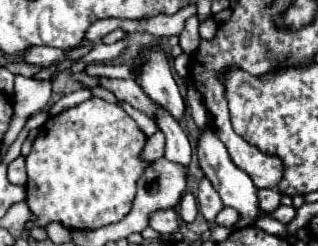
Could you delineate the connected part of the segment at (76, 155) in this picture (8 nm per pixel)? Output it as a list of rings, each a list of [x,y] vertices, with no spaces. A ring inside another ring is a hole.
[[[90,98],[58,116],[50,116],[40,128],[38,138],[34,140],[32,152],[26,156],[28,170],[28,206],[38,216],[36,222],[28,222],[26,228],[46,226],[48,222],[60,222],[70,230],[96,230],[106,224],[120,222],[130,210],[136,198],[136,182],[150,162],[142,160],[142,148],[146,144],[144,132],[138,124],[116,104],[110,104],[102,98]]]

